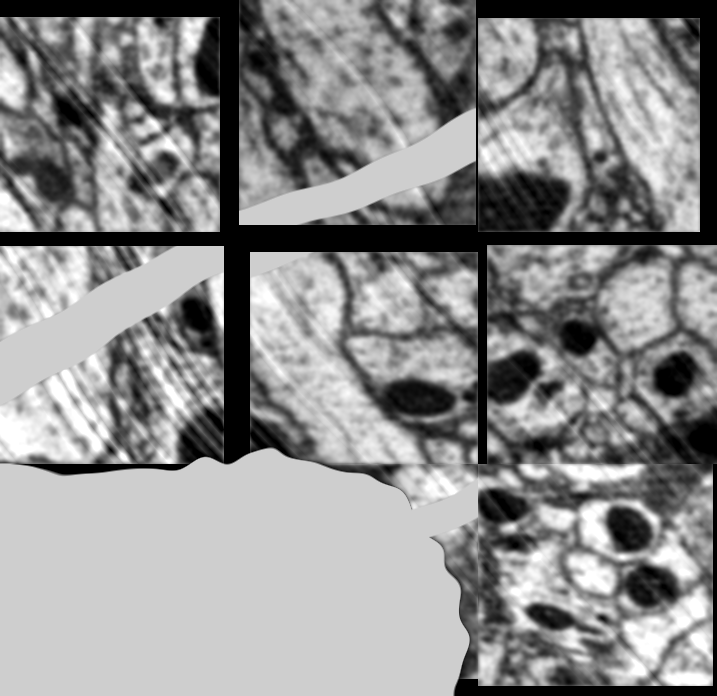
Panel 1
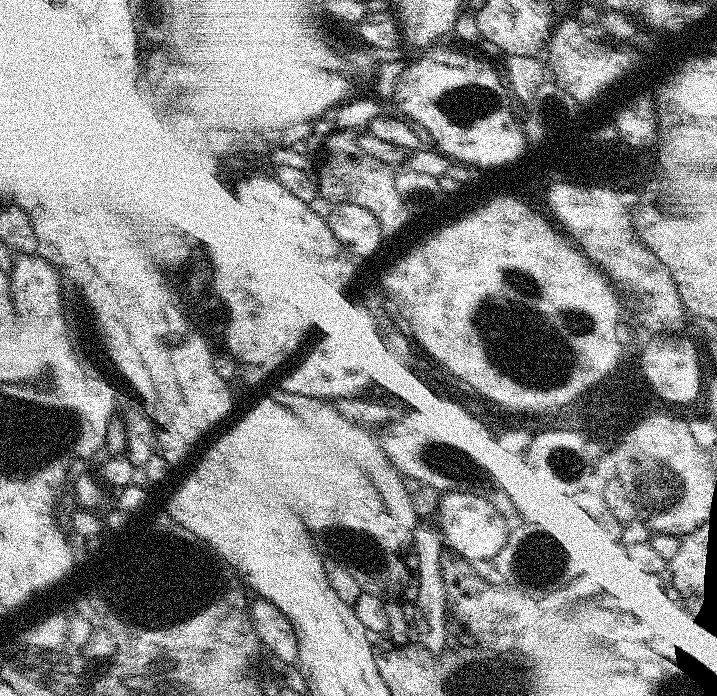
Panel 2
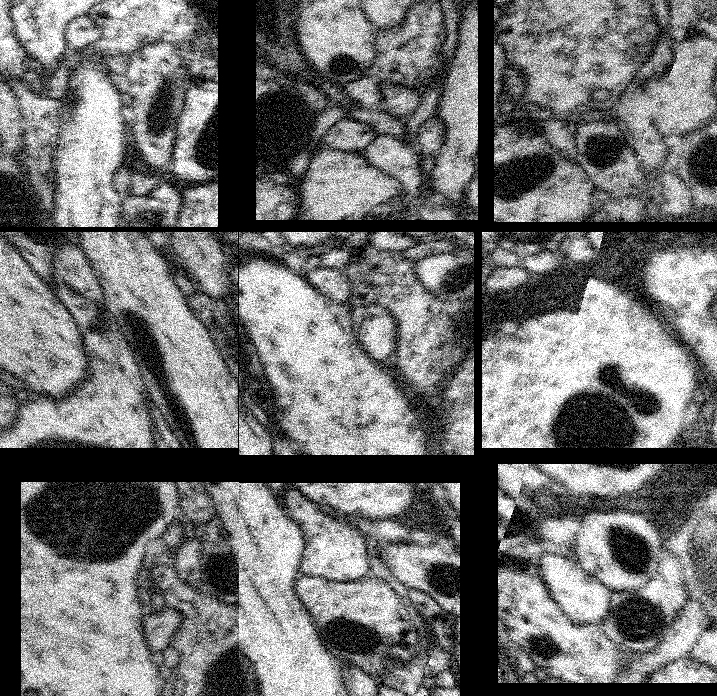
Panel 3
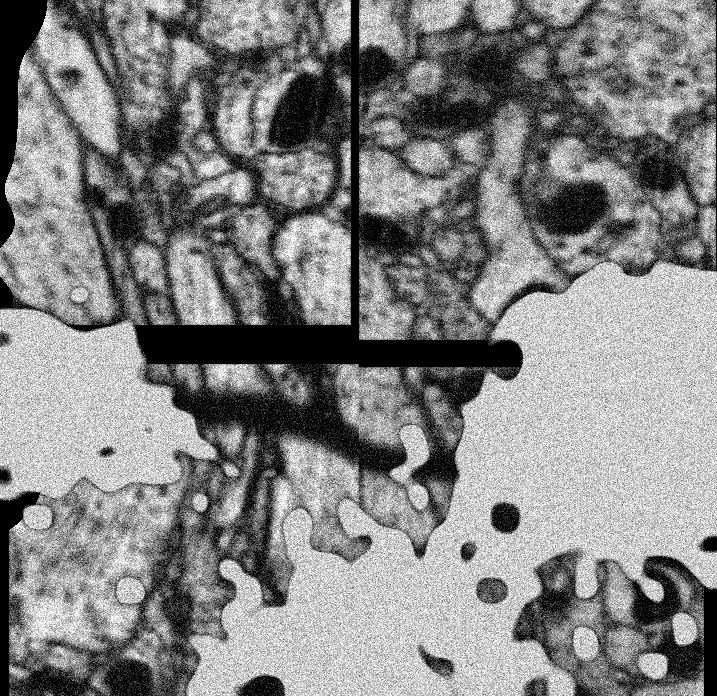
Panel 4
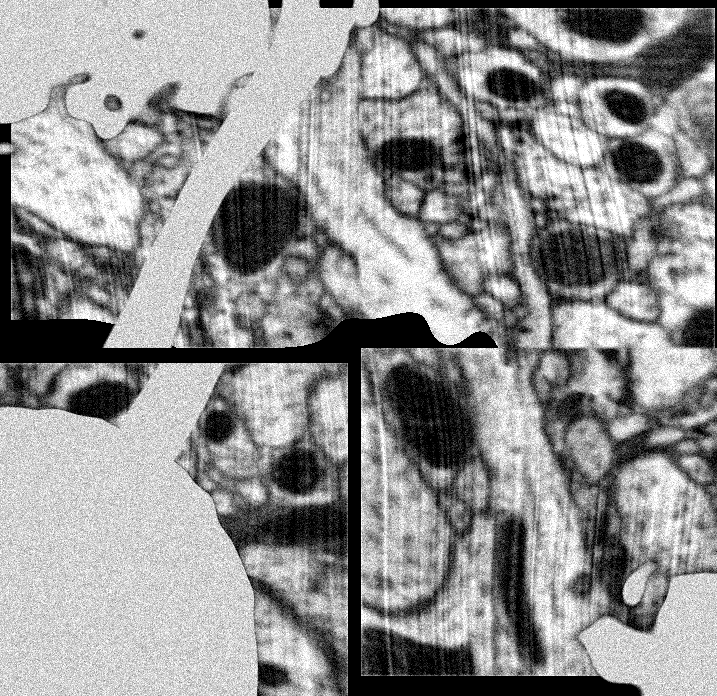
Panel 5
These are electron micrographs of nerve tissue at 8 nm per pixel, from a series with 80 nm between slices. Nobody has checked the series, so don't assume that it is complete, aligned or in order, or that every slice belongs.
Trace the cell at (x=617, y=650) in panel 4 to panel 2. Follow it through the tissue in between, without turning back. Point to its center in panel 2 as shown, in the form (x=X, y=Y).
(x=477, y=529)

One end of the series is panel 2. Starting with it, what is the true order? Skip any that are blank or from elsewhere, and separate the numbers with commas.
2, 5, 3, 1, 4

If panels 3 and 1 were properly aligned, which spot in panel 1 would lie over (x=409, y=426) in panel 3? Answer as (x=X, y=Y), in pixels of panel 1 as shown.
(x=432, y=97)

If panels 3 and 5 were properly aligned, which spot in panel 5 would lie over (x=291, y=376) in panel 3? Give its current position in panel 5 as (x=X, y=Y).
(x=642, y=547)

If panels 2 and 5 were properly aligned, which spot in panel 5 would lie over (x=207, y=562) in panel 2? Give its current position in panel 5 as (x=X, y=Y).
(x=293, y=201)

